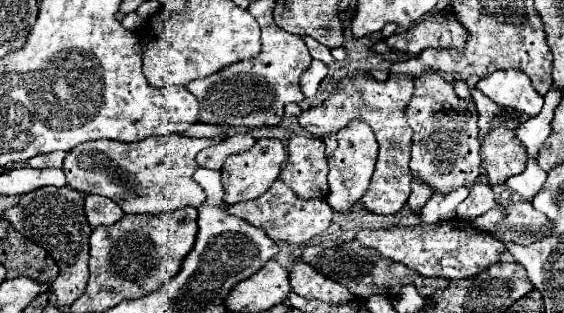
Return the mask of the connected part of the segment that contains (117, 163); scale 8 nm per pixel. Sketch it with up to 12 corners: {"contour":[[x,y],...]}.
{"contour":[[182,135],[86,141],[62,171],[72,189],[124,213],[200,207],[196,153]]}

